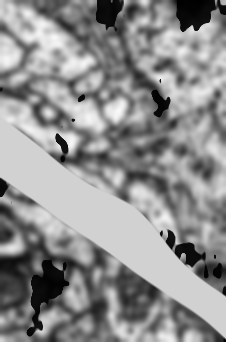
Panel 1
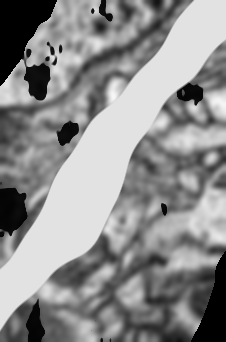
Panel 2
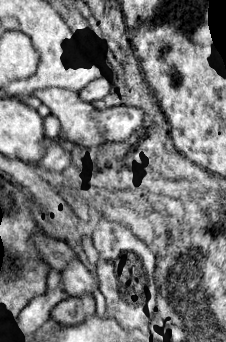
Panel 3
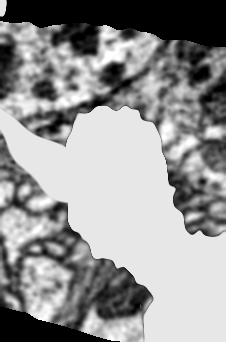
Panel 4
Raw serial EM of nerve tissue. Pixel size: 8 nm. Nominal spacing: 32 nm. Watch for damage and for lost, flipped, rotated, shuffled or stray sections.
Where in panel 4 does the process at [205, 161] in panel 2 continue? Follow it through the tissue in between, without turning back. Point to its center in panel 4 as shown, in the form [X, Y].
[53, 247]

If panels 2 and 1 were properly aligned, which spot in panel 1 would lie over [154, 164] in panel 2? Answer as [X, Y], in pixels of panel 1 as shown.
[137, 147]

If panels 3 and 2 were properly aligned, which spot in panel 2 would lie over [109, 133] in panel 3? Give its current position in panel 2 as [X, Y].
[160, 135]

